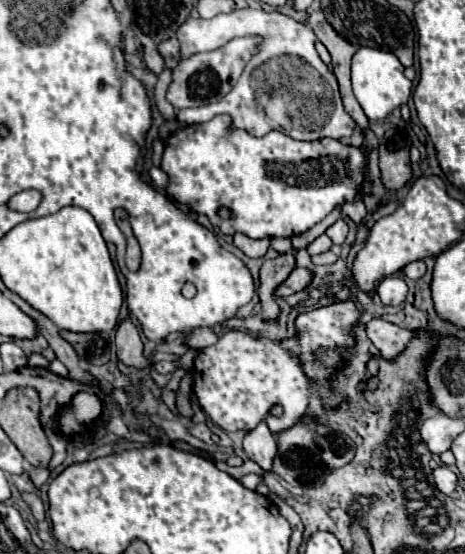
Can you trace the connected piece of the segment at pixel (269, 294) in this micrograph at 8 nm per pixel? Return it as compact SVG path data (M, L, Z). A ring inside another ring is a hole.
M280 255L276 259L264 261L262 269L260 269L260 303L262 303L262 319L264 321L274 321L280 315L280 307L276 303L276 287L282 285L288 275L292 273L292 269L296 267L296 255Z

